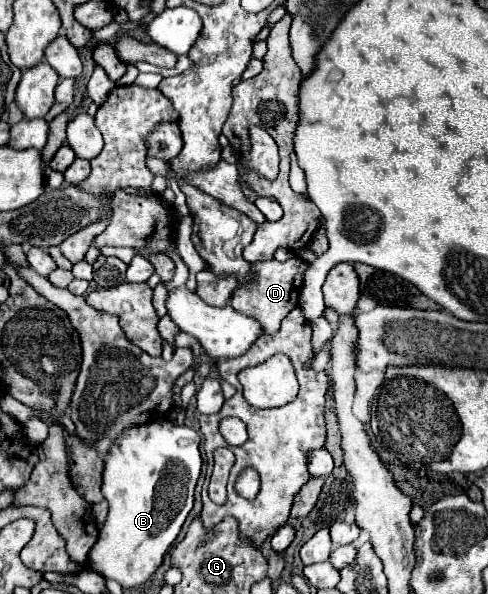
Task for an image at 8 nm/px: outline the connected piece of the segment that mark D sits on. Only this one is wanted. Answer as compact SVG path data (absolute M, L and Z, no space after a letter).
M292 256L286 262L278 262L278 260L268 260L268 262L256 262L252 264L254 272L256 272L256 280L252 286L238 286L232 294L230 304L234 306L234 310L238 310L240 314L250 314L252 318L258 318L258 322L262 322L262 334L276 334L280 330L280 322L282 318L298 306L298 296L300 296L300 288L304 282L304 272L310 264L300 260L298 256Z

